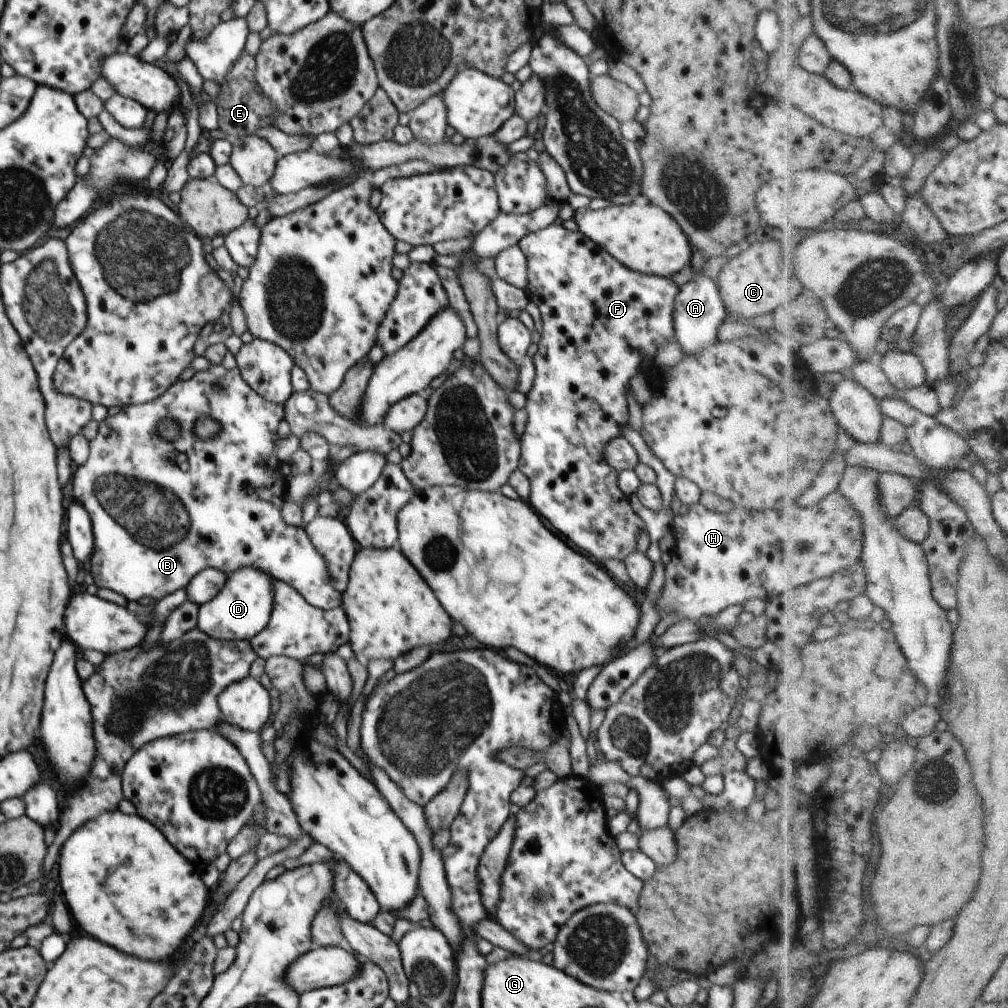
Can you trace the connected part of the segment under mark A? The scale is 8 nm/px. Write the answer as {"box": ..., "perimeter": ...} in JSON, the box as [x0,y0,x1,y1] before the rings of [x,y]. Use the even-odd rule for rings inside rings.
{"box":[673,274,726,355],"perimeter":[[[700,274],[682,285],[675,298],[673,325],[675,340],[684,354],[697,355],[718,342],[716,334],[718,334],[720,325],[726,321],[726,316],[726,310],[719,295],[716,281],[703,277]]]}

